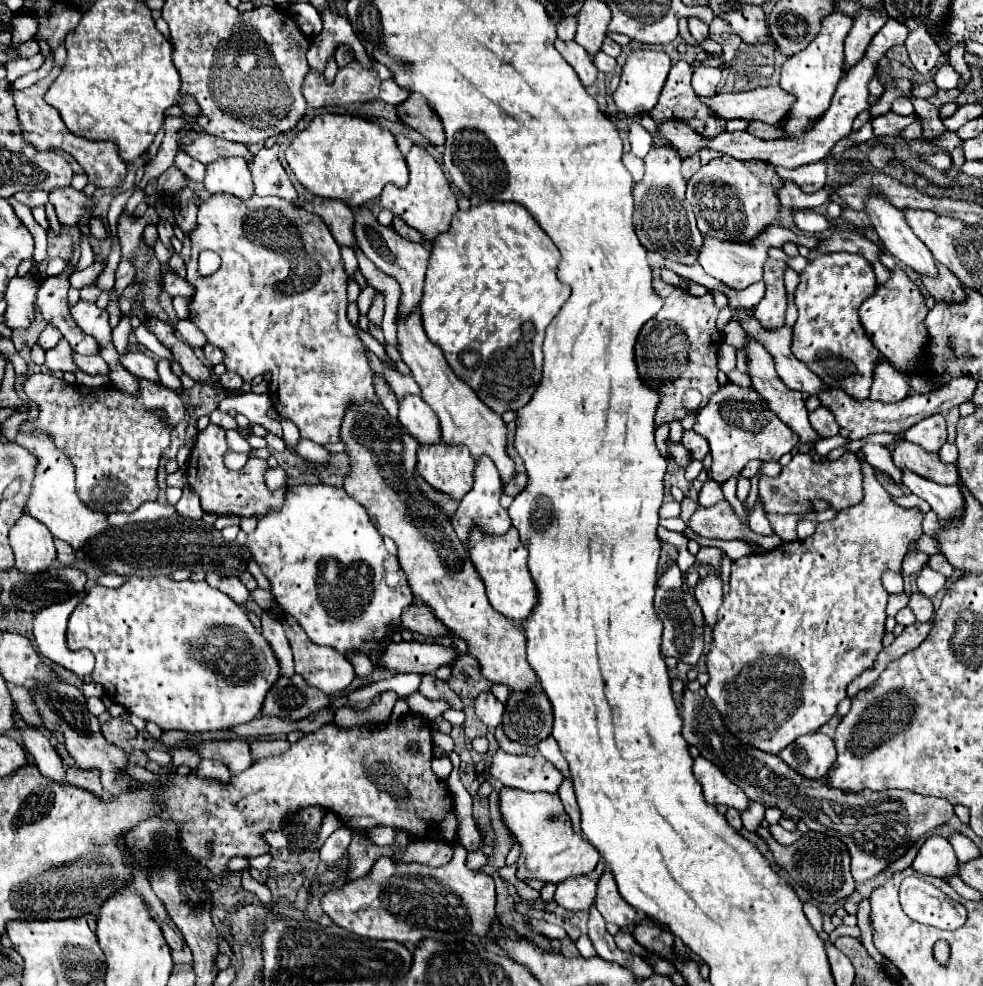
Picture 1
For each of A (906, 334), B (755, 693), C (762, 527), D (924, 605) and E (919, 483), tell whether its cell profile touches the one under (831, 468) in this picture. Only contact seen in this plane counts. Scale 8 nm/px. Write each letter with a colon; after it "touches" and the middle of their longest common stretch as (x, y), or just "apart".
A: apart
B: touches (862, 489)
C: touches (762, 503)
D: apart
E: apart

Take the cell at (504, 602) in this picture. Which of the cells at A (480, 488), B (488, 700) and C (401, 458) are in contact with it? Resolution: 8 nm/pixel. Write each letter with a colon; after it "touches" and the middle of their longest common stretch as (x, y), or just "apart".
A: touches (485, 531)
B: apart
C: touches (485, 589)

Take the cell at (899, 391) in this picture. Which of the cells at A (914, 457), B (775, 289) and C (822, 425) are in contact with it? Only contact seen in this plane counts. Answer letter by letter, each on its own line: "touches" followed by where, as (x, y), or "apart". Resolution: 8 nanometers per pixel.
A: apart
B: apart
C: apart

